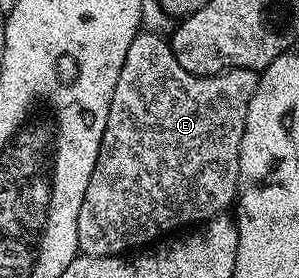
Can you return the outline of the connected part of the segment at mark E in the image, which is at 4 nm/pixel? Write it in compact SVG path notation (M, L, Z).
M141 32L135 40L131 40L131 48L127 48L127 60L123 60L123 68L119 72L119 84L115 84L115 96L111 96L111 108L107 112L107 128L103 128L103 144L99 144L99 160L95 160L91 180L83 196L83 208L79 208L77 248L84 257L115 258L126 252L148 247L162 236L176 231L173 230L176 226L189 228L194 224L204 224L217 214L226 213L234 205L237 197L239 152L247 124L247 108L251 104L251 96L255 96L258 71L227 68L221 74L208 74L207 76L192 74L181 67L179 60L175 60L172 45L166 39L164 42L161 38L163 38L162 35L157 32Z

